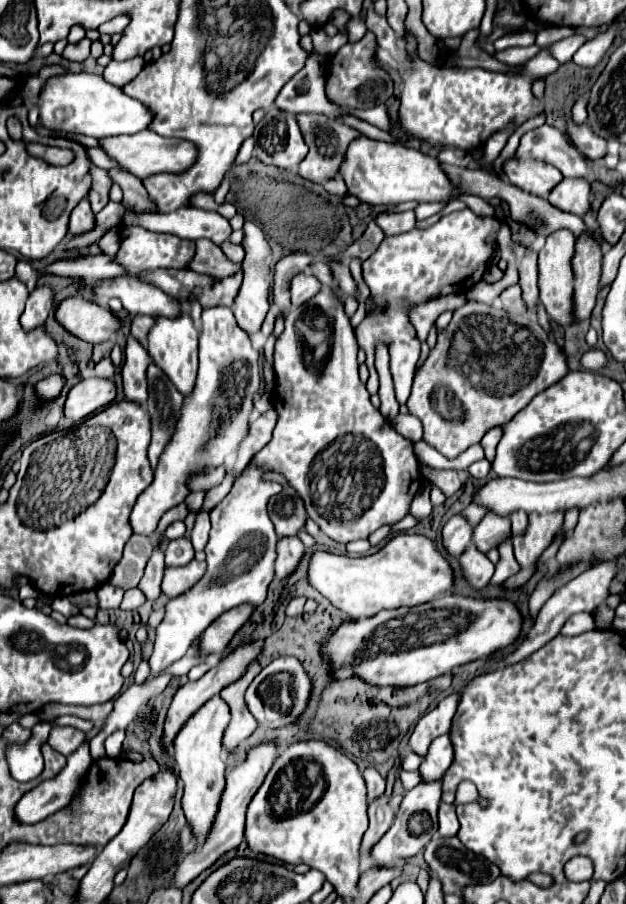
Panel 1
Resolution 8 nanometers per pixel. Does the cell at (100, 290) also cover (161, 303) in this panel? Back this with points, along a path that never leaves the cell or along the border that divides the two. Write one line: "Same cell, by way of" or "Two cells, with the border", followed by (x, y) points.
Same cell, by way of (131, 293)

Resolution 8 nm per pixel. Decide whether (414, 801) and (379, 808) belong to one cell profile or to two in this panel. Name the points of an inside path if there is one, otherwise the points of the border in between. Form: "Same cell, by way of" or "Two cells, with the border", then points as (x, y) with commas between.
Two cells, with the border (368, 858), (372, 845), (375, 845), (393, 825), (397, 806)

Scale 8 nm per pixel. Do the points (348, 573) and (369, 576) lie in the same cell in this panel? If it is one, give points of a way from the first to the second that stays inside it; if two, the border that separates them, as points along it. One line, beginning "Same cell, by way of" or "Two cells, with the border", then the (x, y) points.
Same cell, by way of (359, 573)

